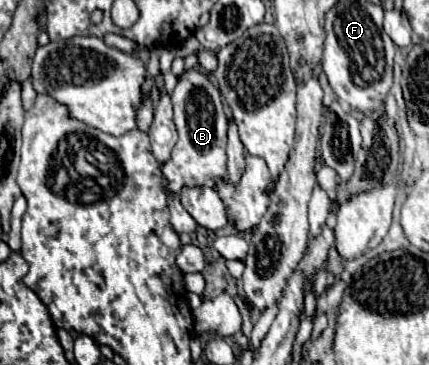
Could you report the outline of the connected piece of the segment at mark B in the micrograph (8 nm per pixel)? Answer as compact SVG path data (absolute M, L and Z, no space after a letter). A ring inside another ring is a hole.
M185 71L179 77L179 83L171 95L175 109L175 125L179 133L179 141L171 151L167 163L161 165L161 173L167 179L169 191L169 211L171 225L177 233L193 233L197 229L195 219L181 205L181 189L183 187L213 187L217 189L219 181L229 179L227 175L227 117L223 109L223 99L219 89L201 73L201 71Z

